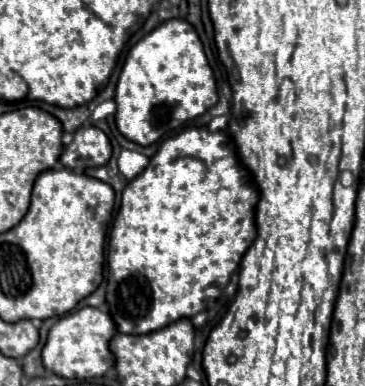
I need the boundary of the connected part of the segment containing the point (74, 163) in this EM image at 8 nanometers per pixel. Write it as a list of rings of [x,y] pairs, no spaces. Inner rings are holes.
[[[91,124],[79,128],[69,146],[61,154],[61,164],[75,168],[99,168],[111,158],[111,142],[107,134]]]

